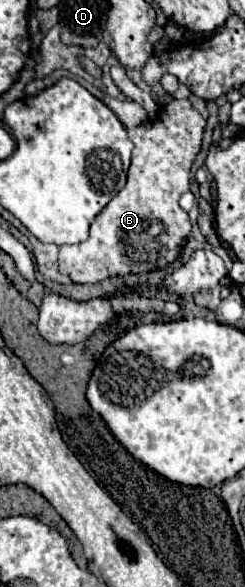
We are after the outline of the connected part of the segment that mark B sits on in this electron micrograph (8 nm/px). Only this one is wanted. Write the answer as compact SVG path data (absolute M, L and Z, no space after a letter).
M174 99L160 111L158 119L146 121L134 129L128 129L128 137L134 143L128 181L124 189L98 213L98 217L90 225L88 241L60 247L58 269L62 275L70 277L72 283L98 283L108 277L154 271L154 269L166 267L178 257L182 245L190 235L190 219L188 219L188 213L180 209L178 199L190 187L190 167L194 163L194 157L200 151L204 125L206 125L206 119L198 113L198 109L190 103L190 99Z

